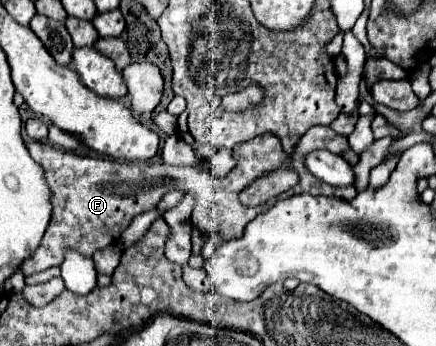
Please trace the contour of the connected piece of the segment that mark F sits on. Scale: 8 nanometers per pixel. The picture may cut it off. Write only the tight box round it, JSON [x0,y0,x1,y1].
[20,133,286,275]

